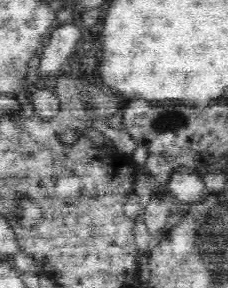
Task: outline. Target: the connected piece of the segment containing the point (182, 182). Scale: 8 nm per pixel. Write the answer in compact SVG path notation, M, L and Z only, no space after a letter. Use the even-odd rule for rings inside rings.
M177 168L172 171L167 189L178 197L180 203L193 205L200 201L206 189L201 174Z

